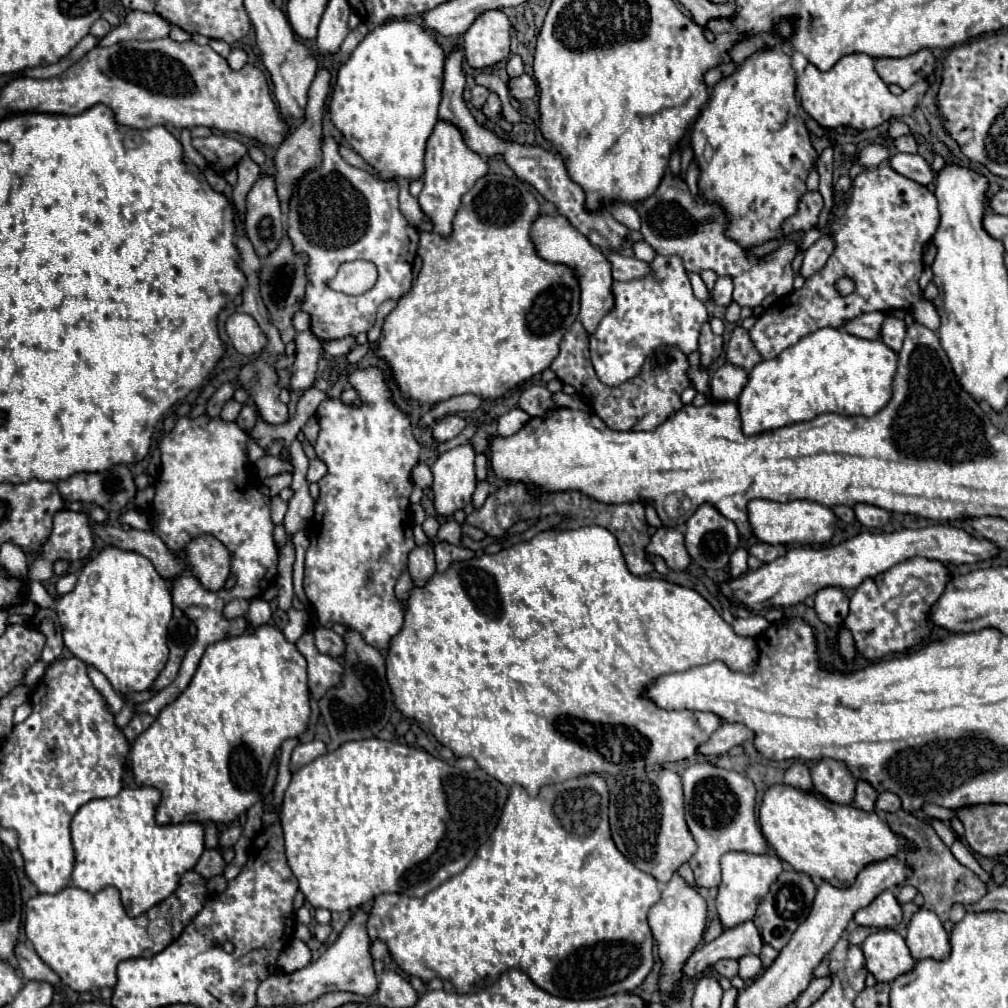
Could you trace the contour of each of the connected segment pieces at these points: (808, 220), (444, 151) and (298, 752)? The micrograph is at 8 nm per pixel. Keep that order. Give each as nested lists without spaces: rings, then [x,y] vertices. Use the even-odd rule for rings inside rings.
[[[807,191],[799,203],[799,211],[797,215],[793,215],[791,219],[785,221],[783,225],[783,231],[785,235],[789,235],[791,231],[797,231],[797,229],[805,229],[809,231],[811,227],[817,225],[817,219],[819,219],[819,211],[821,211],[821,195],[815,193],[815,191]]]
[[[443,119],[435,123],[425,151],[425,175],[423,175],[425,187],[419,195],[419,205],[423,213],[431,217],[435,225],[435,233],[439,235],[451,233],[451,221],[461,203],[461,197],[475,185],[477,179],[481,179],[487,173],[487,169],[489,163],[481,155],[471,151],[467,143],[463,143],[463,131],[459,131],[459,127],[451,127],[451,123],[443,123]]]
[[[319,739],[297,745],[291,753],[291,771],[297,771],[299,767],[305,767],[307,763],[311,763],[313,759],[317,759],[319,755],[325,755],[325,753],[327,753],[327,747]]]

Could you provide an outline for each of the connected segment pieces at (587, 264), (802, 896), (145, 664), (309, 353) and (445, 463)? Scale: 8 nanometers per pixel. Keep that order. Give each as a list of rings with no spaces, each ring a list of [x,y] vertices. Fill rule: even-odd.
[[[541,213],[533,225],[531,225],[531,241],[537,249],[537,255],[549,263],[559,263],[565,265],[573,271],[577,283],[579,283],[579,291],[581,291],[581,311],[579,311],[579,319],[585,327],[585,331],[591,335],[597,325],[601,323],[603,315],[607,315],[607,311],[611,311],[611,307],[615,305],[615,297],[611,295],[611,263],[605,257],[605,253],[601,253],[599,249],[595,249],[585,235],[579,235],[579,231],[575,231],[575,227],[571,227],[571,223],[567,223],[567,219],[563,219],[563,215],[547,215]]]
[[[783,871],[779,875],[779,879],[771,885],[771,891],[767,893],[765,901],[757,907],[757,913],[753,919],[763,943],[781,951],[789,943],[789,939],[797,931],[797,927],[807,919],[813,899],[815,899],[815,885],[811,883],[809,875],[797,873],[797,871]]]
[[[105,547],[93,561],[89,561],[81,569],[77,585],[71,593],[54,600],[40,582],[32,580],[28,582],[26,593],[40,608],[50,608],[57,613],[65,647],[77,659],[101,671],[119,695],[141,693],[149,689],[159,677],[159,671],[163,671],[169,656],[168,625],[173,613],[173,601],[167,581],[159,577],[147,557],[133,551],[121,551],[117,547]]]
[[[311,331],[297,333],[295,343],[297,343],[297,349],[295,349],[297,359],[295,359],[293,367],[291,367],[291,381],[289,381],[289,385],[291,385],[291,391],[303,393],[315,381],[317,361],[321,357],[323,343]]]
[[[459,445],[445,451],[431,465],[433,507],[437,515],[451,517],[471,503],[475,491],[475,451],[471,445]]]

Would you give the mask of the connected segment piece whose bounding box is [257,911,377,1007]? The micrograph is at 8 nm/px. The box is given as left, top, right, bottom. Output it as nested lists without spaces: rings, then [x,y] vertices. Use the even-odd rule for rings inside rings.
[[[357,913],[345,925],[339,939],[313,963],[295,973],[275,973],[269,975],[257,989],[257,1005],[259,1007],[289,1007],[289,1005],[307,1005],[319,995],[327,991],[351,991],[355,995],[371,997],[377,991],[377,977],[373,971],[373,959],[369,955],[369,937],[363,929],[367,921],[367,913]]]

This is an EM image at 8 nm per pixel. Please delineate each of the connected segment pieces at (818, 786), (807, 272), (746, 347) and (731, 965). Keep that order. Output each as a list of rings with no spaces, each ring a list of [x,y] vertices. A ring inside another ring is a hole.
[[[823,759],[811,769],[811,777],[815,791],[821,793],[825,799],[831,799],[831,803],[843,803],[843,805],[853,803],[855,779],[843,763]]]
[[[823,235],[815,245],[811,245],[807,251],[805,251],[805,259],[803,259],[803,267],[801,267],[801,275],[803,277],[811,277],[815,275],[817,271],[823,269],[823,265],[827,263],[831,251],[835,249],[835,241],[831,235]]]
[[[735,327],[731,339],[725,347],[725,359],[727,359],[727,363],[737,365],[745,371],[751,371],[761,361],[761,355],[755,351],[755,347],[749,339],[749,333],[743,327]]]
[[[721,959],[719,963],[715,963],[713,965],[713,969],[721,975],[721,977],[733,977],[733,975],[737,975],[737,961],[735,959]]]

